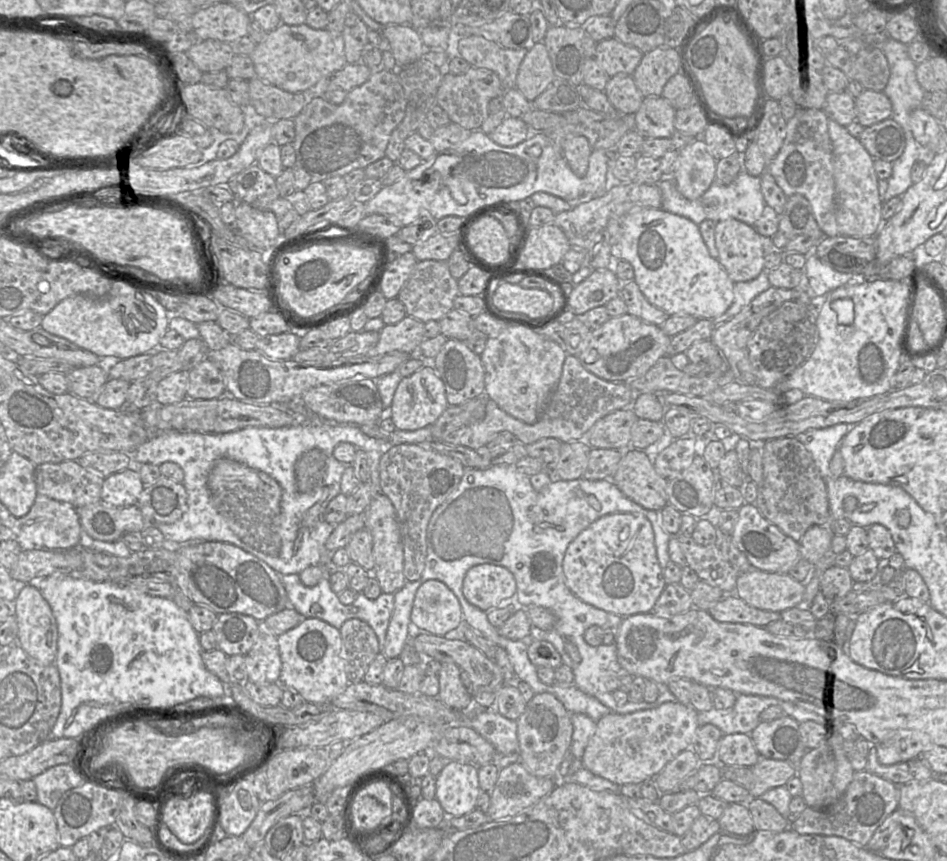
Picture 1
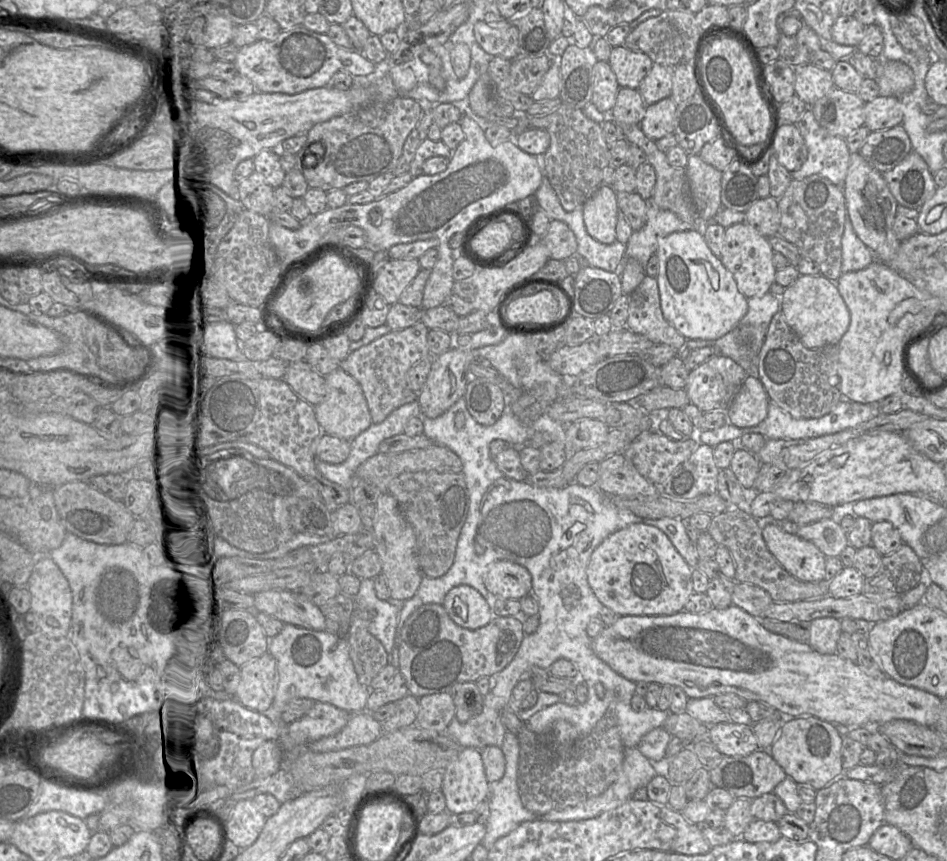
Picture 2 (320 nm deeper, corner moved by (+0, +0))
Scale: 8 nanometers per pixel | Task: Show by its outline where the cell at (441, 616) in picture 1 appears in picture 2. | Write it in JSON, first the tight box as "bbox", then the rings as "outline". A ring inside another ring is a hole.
{"bbox":[442,585,494,630],"outline":[[[469,585],[452,588],[442,605],[457,625],[470,630],[484,627],[494,617],[489,603]]]}

